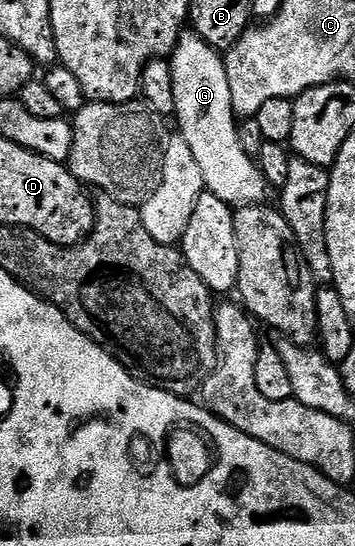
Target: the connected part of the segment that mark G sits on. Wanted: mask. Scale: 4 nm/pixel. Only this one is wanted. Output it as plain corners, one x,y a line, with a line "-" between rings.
186,29
178,38
168,62
172,69
172,97
176,97
173,114
173,118
178,119
176,131
184,141
188,141
188,149
192,149
192,154
196,156
200,173
204,176
206,191
220,197
220,201
230,204
234,209
262,203
266,191
268,192
268,184
266,178
262,176
262,170
258,168
255,156
244,153
244,149
240,146
239,120
232,109
232,89
228,89
225,58
214,48
209,47
193,29

